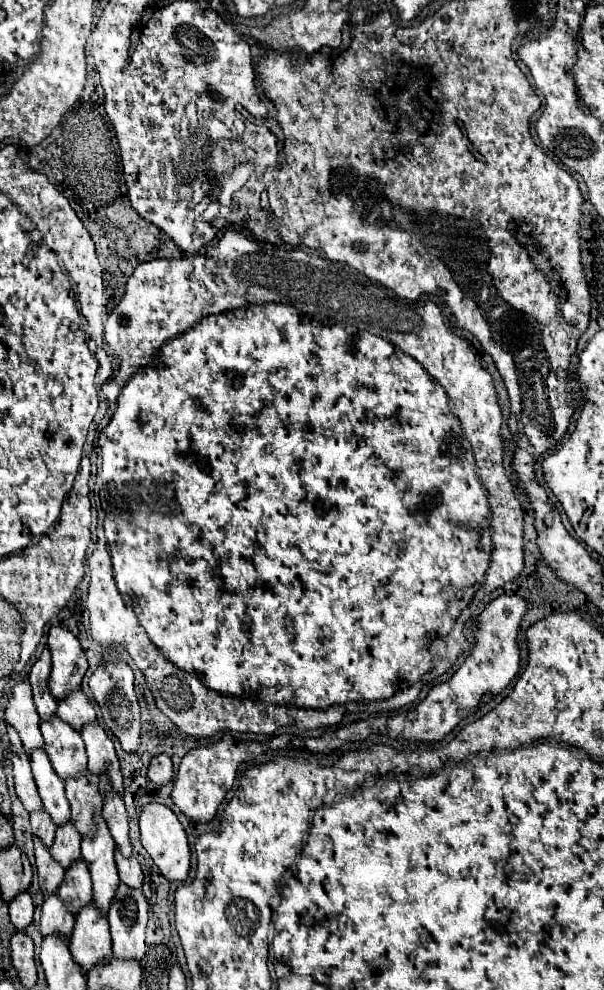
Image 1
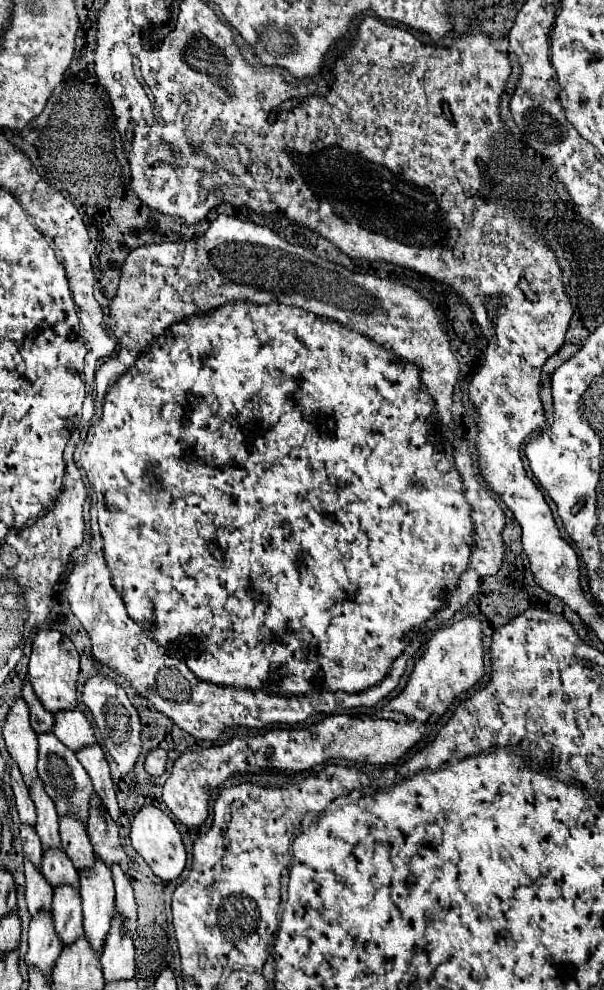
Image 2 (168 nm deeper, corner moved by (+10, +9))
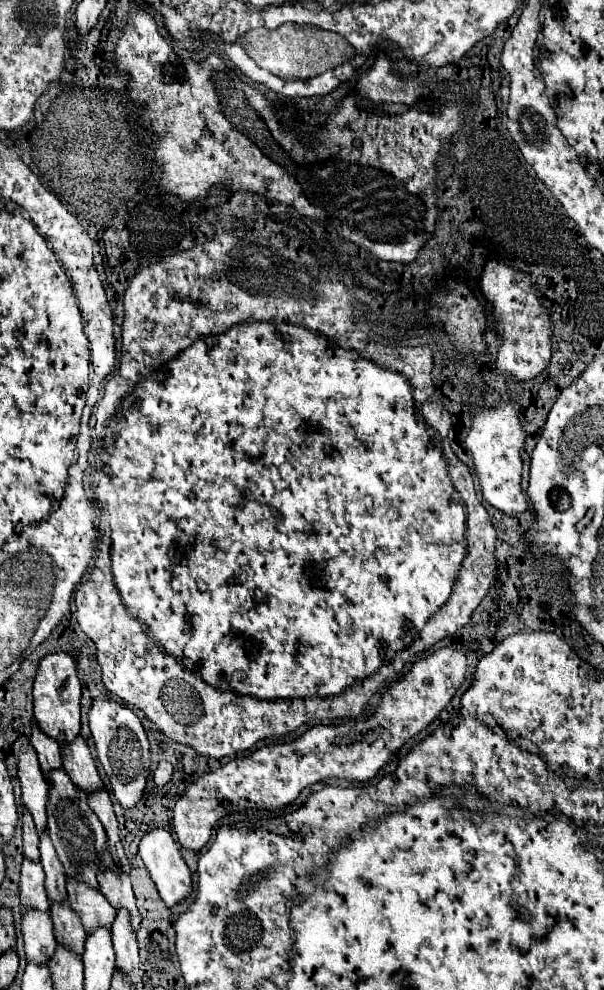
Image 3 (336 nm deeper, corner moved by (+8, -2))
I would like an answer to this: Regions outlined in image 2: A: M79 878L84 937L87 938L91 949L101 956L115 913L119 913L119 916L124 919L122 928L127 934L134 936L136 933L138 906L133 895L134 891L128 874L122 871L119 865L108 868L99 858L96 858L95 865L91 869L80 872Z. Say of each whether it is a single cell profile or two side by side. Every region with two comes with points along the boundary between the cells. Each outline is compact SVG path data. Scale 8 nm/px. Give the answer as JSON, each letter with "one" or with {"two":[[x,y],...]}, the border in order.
{"A":{"two":[[110,868],[115,892],[114,907],[116,912]]}}

